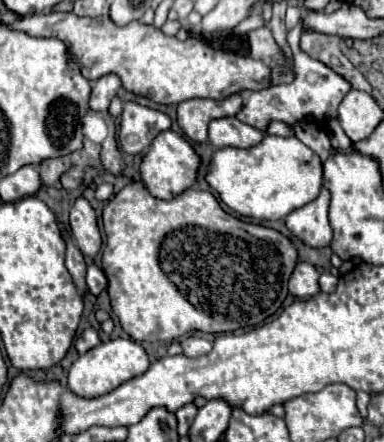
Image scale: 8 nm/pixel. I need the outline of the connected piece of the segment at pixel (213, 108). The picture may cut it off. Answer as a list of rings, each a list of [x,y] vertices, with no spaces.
[[[233,94],[225,100],[185,100],[177,106],[177,124],[185,132],[185,136],[189,136],[189,140],[201,144],[207,140],[205,132],[211,120],[235,116],[241,110],[241,106],[241,94]]]

